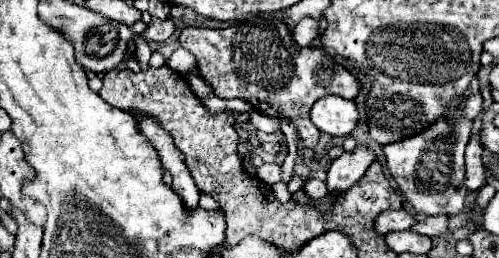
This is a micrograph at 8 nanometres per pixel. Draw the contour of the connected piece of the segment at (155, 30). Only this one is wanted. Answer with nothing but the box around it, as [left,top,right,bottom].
[138,17,174,43]

